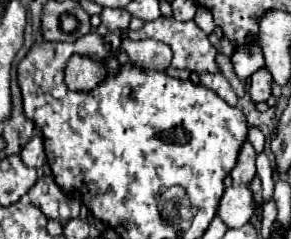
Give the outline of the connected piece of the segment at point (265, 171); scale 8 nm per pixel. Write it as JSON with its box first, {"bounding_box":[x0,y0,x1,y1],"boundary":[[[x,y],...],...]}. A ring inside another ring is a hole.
{"bounding_box":[257,154,273,200],"boundary":[[[265,154],[257,156],[257,176],[263,182],[263,200],[269,200],[273,196],[273,168],[269,164],[269,158]]]}

